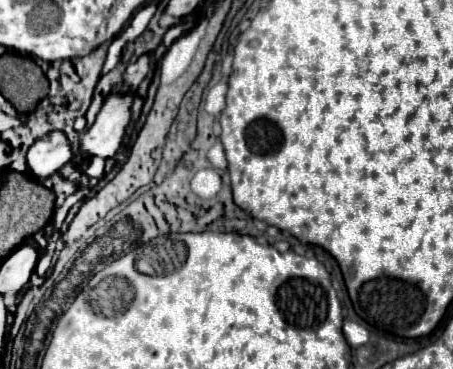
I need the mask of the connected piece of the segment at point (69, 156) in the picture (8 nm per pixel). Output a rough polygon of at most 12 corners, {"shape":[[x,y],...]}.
{"shape":[[63,130],[47,132],[27,152],[37,180],[73,160]]}

